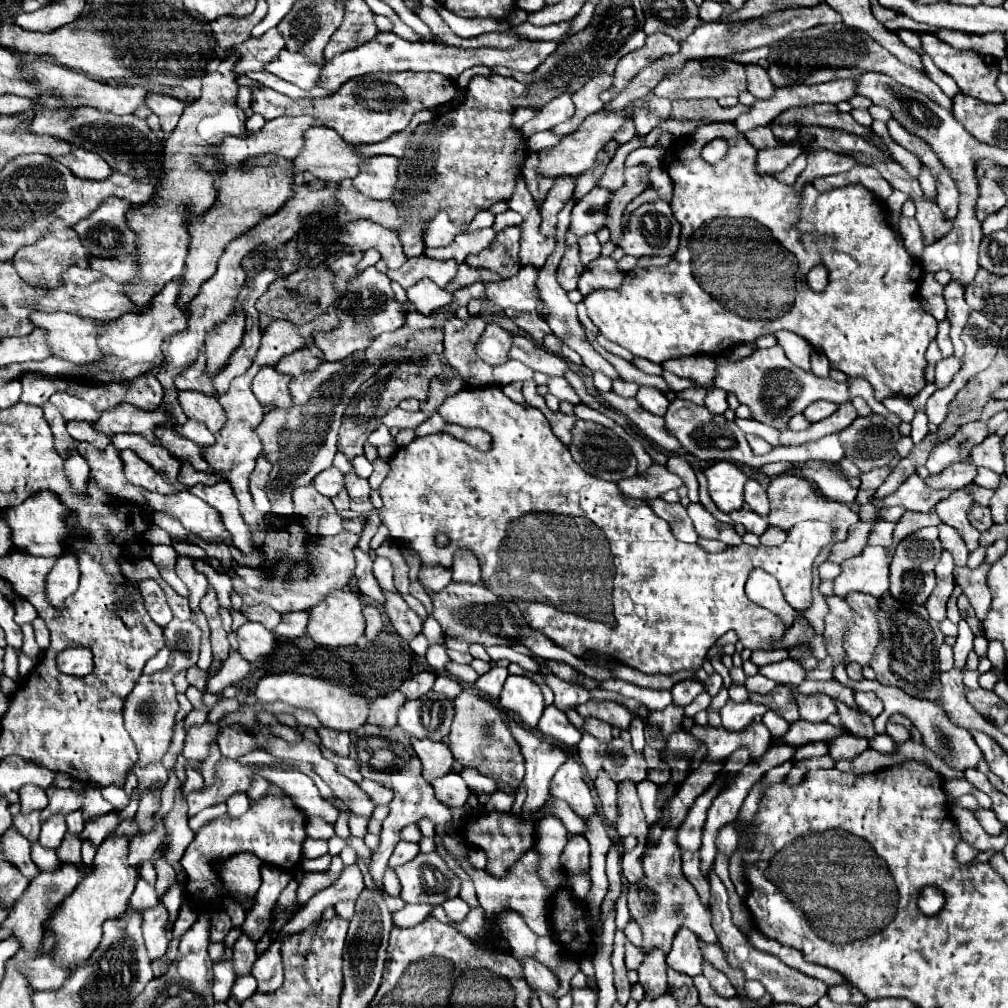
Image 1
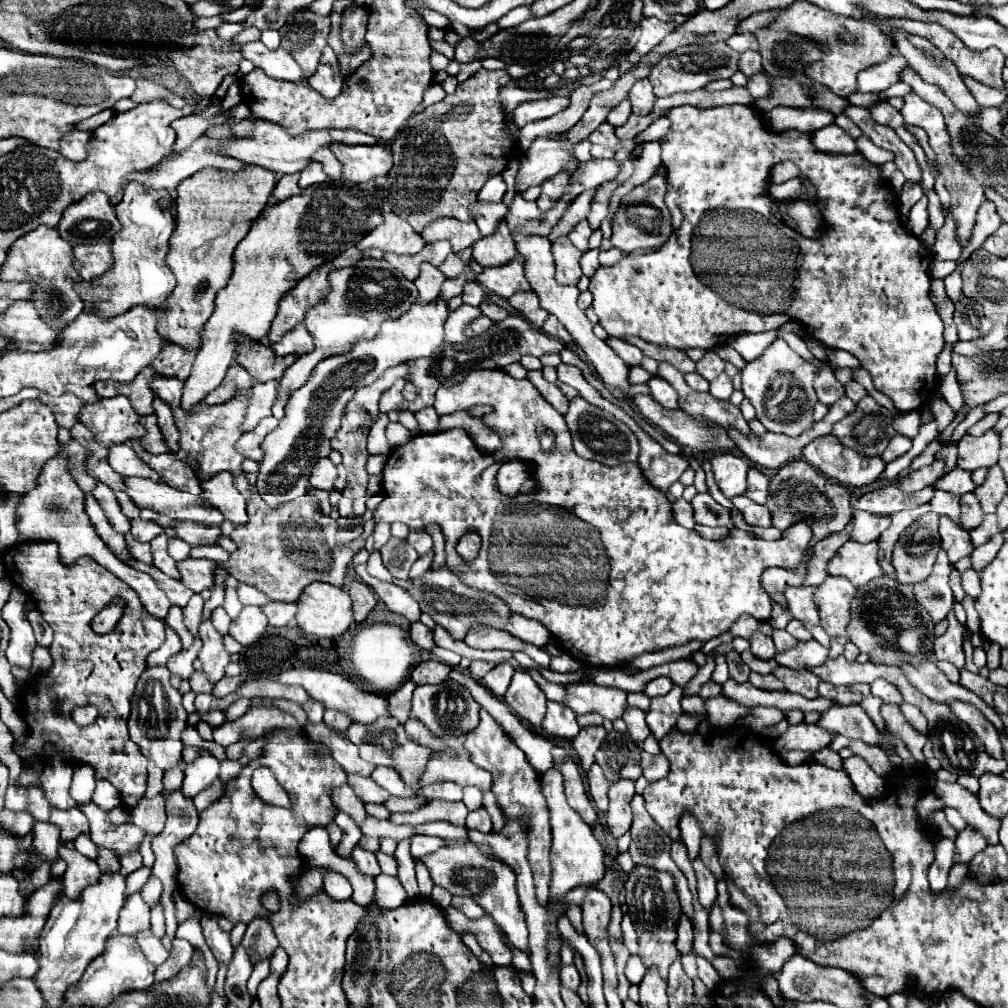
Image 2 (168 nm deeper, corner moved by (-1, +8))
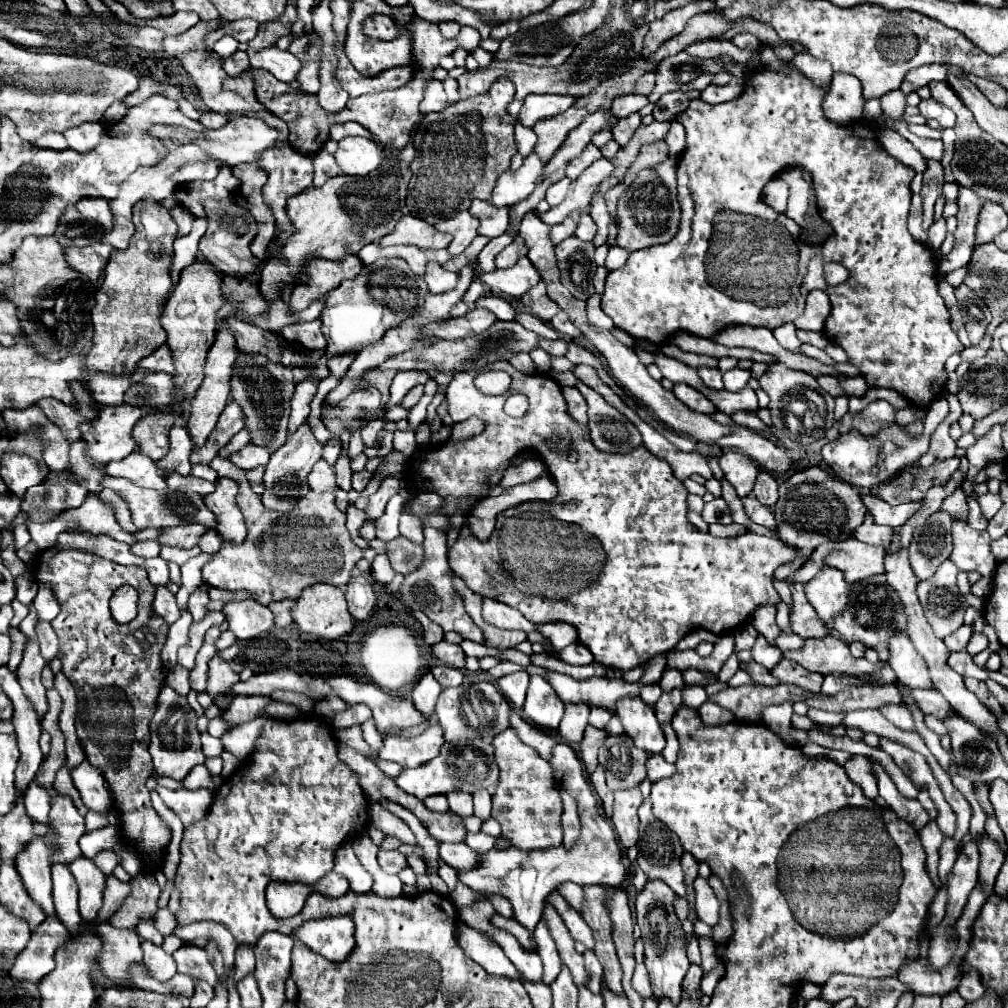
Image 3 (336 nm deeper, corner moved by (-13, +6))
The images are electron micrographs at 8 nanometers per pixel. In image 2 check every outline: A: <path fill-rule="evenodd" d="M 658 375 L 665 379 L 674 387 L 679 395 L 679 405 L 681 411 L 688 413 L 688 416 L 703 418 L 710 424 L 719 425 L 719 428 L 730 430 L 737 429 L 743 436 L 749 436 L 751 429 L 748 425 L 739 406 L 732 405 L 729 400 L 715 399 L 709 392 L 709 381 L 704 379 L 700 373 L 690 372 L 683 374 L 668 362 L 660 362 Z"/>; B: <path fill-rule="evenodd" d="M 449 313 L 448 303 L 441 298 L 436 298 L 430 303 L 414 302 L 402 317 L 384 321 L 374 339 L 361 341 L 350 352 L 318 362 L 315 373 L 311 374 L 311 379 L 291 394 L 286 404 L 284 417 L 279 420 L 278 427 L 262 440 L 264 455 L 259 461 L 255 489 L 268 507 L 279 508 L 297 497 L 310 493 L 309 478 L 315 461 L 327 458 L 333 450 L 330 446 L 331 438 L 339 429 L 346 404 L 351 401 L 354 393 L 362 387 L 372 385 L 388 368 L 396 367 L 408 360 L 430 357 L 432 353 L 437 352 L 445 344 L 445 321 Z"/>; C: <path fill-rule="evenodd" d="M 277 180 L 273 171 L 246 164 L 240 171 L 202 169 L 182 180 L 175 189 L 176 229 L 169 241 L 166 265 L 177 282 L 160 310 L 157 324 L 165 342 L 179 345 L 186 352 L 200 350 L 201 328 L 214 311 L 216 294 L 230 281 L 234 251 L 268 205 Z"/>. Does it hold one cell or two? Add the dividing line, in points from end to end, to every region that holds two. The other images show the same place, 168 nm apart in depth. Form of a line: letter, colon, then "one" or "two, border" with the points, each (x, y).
A: two, border (685, 374), (684, 380), (692, 388), (708, 392)
B: one
C: one

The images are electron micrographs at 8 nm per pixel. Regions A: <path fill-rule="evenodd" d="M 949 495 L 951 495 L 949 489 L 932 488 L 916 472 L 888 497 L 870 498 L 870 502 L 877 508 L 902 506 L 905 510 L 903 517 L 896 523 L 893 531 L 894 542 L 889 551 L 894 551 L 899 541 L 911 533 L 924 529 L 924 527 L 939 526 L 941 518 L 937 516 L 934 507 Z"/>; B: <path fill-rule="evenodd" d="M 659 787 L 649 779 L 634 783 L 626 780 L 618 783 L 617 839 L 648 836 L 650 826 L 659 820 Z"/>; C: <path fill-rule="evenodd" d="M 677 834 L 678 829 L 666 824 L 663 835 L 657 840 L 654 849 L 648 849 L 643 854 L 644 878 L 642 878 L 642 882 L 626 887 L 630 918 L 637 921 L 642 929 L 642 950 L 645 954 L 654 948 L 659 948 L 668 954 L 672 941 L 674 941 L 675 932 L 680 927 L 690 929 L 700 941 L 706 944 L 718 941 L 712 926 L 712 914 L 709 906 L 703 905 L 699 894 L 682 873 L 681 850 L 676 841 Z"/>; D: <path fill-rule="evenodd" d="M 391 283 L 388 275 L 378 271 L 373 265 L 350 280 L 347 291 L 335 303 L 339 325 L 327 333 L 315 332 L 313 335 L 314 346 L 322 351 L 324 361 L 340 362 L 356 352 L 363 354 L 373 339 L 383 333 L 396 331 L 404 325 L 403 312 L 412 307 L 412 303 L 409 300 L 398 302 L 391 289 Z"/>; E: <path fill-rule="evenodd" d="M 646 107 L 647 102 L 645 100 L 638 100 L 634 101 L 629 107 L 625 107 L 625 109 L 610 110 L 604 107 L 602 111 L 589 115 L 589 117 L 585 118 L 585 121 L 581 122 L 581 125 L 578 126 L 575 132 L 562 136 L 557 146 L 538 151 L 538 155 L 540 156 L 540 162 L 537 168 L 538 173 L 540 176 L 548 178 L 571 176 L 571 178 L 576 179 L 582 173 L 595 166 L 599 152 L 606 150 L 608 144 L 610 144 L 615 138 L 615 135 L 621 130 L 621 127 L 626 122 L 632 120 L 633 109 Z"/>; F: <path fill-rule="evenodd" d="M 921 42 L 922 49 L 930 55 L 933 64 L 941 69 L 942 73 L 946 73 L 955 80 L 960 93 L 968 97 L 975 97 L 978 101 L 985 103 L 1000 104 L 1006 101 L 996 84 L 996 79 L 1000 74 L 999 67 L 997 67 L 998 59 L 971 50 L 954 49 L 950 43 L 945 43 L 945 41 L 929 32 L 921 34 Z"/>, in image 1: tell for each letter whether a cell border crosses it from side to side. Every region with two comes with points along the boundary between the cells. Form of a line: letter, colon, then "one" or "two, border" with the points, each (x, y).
A: two, border (933, 509), (924, 512), (907, 509), (905, 511)
B: two, border (636, 783), (635, 790), (639, 804), (645, 820), (650, 825)
C: one
D: one
E: one
F: one

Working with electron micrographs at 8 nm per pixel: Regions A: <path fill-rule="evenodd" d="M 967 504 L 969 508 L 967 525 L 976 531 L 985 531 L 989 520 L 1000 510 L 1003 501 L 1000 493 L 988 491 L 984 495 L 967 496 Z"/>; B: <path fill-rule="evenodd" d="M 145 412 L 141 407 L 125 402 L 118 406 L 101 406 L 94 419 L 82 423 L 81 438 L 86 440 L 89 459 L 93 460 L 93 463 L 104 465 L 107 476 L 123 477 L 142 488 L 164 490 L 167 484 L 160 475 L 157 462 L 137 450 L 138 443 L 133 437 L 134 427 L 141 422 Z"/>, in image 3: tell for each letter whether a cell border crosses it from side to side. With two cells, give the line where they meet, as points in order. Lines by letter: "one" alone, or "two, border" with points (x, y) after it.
A: two, border (976, 496), (975, 498), (981, 513), (988, 520)
B: two, border (136, 450), (124, 458), (110, 460), (105, 466)

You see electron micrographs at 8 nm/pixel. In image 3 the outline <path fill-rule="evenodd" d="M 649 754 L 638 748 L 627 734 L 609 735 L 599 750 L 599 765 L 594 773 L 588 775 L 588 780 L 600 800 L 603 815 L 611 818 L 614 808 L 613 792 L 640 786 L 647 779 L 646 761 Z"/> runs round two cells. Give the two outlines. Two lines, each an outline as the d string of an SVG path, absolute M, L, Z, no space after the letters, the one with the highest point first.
M609 735L599 750L599 765L604 766L609 789L615 792L640 786L647 779L648 756L629 735Z
M598 765L596 771L588 775L588 780L600 800L603 815L610 819L614 808L614 796L607 785L604 766Z

